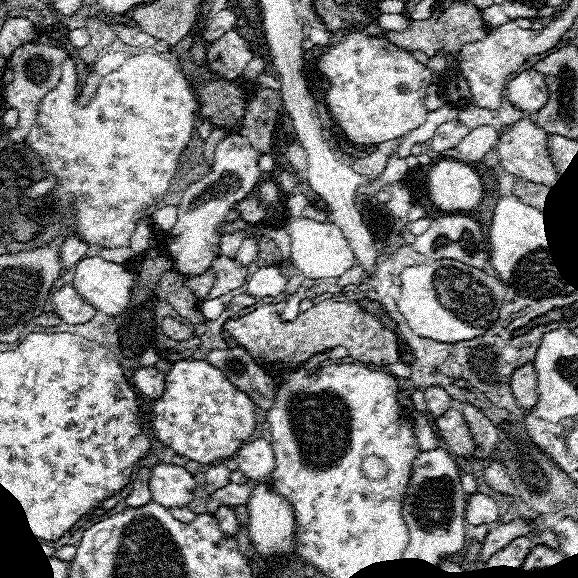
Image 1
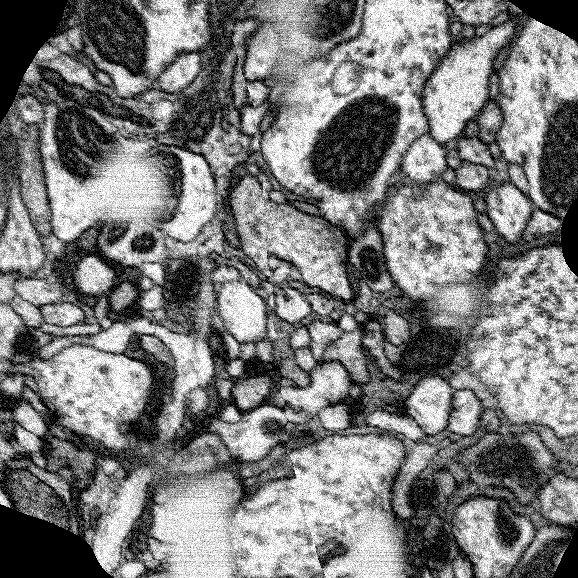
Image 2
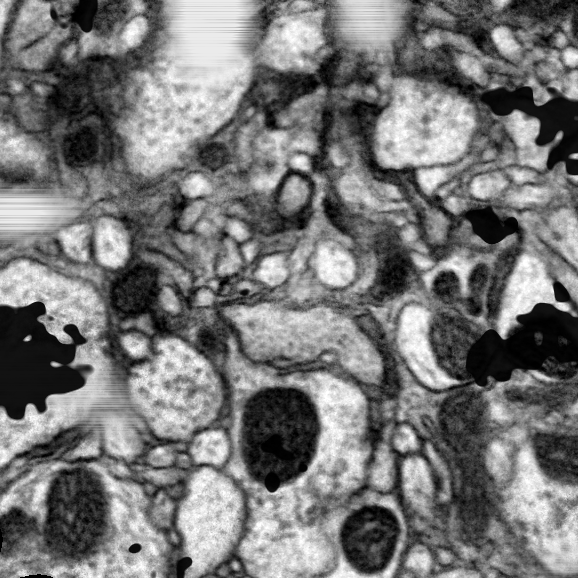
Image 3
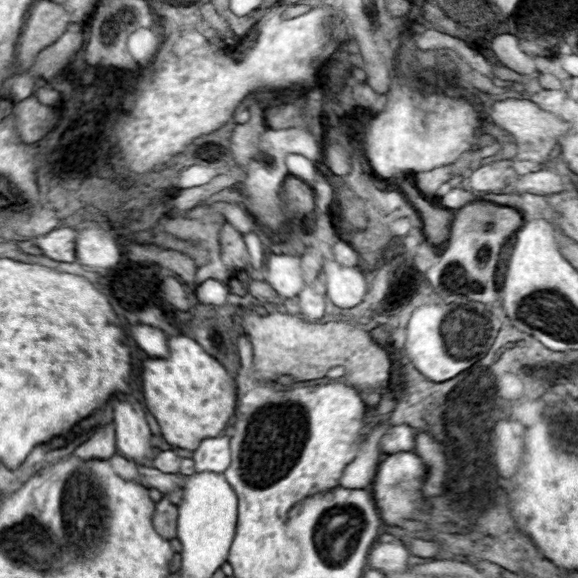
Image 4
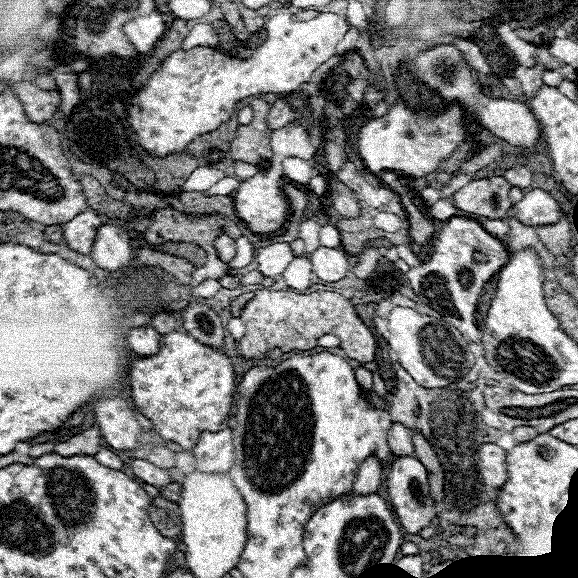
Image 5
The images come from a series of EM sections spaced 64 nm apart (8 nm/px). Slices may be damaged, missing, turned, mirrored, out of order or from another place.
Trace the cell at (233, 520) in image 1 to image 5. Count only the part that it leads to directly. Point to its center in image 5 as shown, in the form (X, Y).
(166, 517)

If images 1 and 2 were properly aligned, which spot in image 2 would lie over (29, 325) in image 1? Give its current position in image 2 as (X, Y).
(507, 425)

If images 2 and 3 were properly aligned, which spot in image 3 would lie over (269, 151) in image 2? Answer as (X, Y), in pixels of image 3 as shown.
(355, 396)

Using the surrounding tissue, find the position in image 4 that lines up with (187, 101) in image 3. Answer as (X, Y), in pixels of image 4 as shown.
(183, 107)

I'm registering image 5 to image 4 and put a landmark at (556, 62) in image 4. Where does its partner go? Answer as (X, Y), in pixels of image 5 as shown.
(551, 48)

